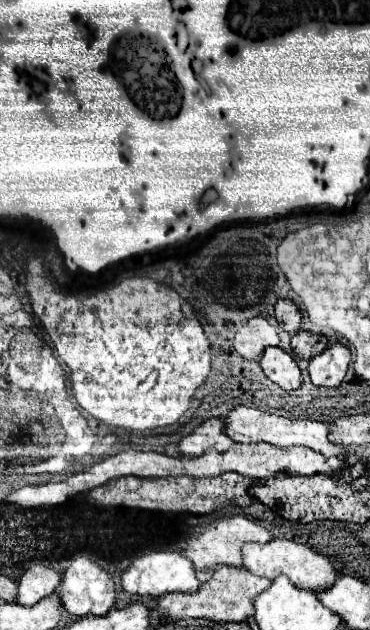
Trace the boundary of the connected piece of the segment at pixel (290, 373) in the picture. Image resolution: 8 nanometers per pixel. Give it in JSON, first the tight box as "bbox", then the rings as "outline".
{"bbox":[260,347,302,391],"outline":[[[280,347],[264,349],[260,365],[262,365],[266,377],[286,391],[298,389],[300,383],[302,383],[302,375],[300,375],[296,361]]]}

